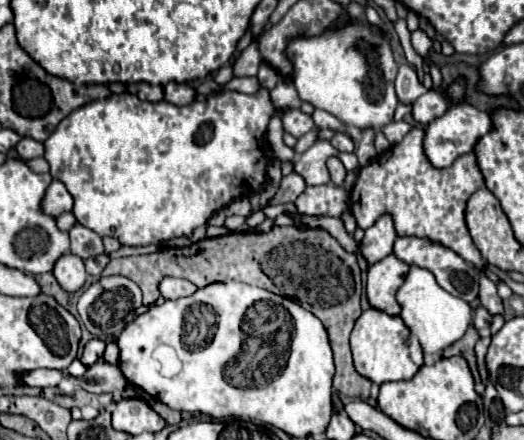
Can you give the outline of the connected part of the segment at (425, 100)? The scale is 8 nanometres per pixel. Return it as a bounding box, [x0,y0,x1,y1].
[411,89,447,125]

